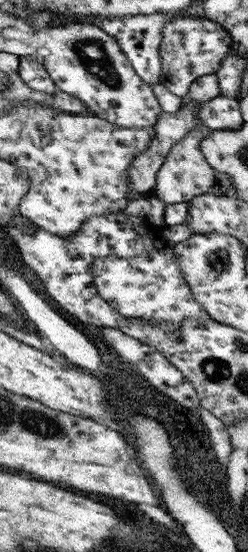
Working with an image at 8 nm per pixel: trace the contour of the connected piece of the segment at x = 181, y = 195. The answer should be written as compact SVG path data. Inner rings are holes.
M199 124L192 132L189 132L178 144L172 147L164 164L159 168L156 177L155 188L152 196L159 198L166 204L187 202L195 196L210 192L216 183L214 178L215 170L209 165L209 161L203 157L199 144L212 131L211 128Z

